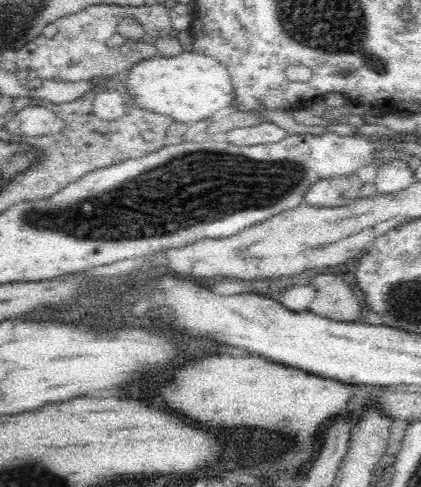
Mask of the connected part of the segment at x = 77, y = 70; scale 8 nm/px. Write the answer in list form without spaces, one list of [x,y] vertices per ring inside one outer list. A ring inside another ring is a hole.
[[[164,2],[148,6],[120,6],[118,4],[92,4],[74,14],[67,14],[56,20],[56,34],[51,38],[40,36],[26,42],[15,51],[14,65],[22,73],[35,70],[40,79],[81,82],[95,77],[125,75],[136,62],[150,60],[157,56],[156,47],[142,41],[128,41],[121,46],[110,47],[107,41],[117,33],[116,27],[122,17],[134,17],[142,23],[144,34],[154,37],[168,37],[173,27],[169,10]]]

